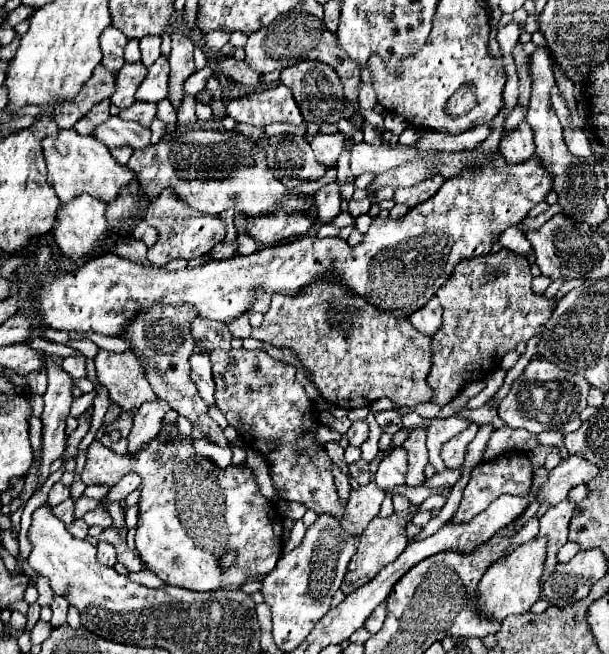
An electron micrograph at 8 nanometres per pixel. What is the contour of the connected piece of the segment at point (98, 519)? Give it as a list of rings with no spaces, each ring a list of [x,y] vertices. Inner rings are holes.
[[[97,506],[97,508],[91,510],[91,512],[85,512],[83,520],[85,520],[89,526],[101,526],[101,528],[109,528],[109,526],[111,526],[111,516],[105,512],[103,506]]]

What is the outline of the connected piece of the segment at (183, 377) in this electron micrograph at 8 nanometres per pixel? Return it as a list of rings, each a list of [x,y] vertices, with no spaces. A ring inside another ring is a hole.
[[[159,306],[151,308],[147,312],[141,312],[133,324],[125,328],[125,340],[129,340],[133,354],[141,360],[141,366],[147,372],[147,380],[157,394],[157,398],[165,400],[171,410],[175,410],[179,416],[185,416],[193,426],[199,426],[201,432],[207,436],[209,442],[229,448],[229,442],[223,436],[223,430],[219,424],[207,414],[207,404],[197,396],[197,388],[189,378],[189,356],[193,354],[193,336],[189,332],[189,326],[197,312],[191,306]]]

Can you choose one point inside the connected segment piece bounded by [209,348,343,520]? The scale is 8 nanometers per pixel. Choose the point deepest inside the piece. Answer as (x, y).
(260, 397)

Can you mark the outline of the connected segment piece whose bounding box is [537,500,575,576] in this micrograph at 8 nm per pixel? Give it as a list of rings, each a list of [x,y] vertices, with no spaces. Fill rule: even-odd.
[[[563,500],[561,504],[549,508],[541,520],[539,520],[539,534],[537,538],[545,538],[547,540],[547,560],[545,560],[545,568],[543,568],[543,576],[549,576],[555,572],[557,566],[557,552],[559,548],[567,542],[567,532],[569,532],[569,520],[573,516],[575,504],[569,500]]]

